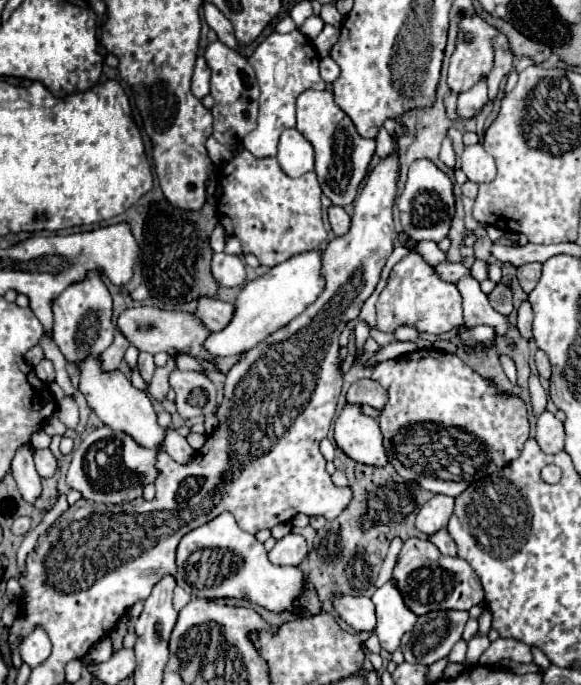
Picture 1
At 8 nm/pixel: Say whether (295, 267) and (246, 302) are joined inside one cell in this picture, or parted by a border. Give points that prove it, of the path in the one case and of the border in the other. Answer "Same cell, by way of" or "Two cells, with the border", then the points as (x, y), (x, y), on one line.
Same cell, by way of (300, 276)

